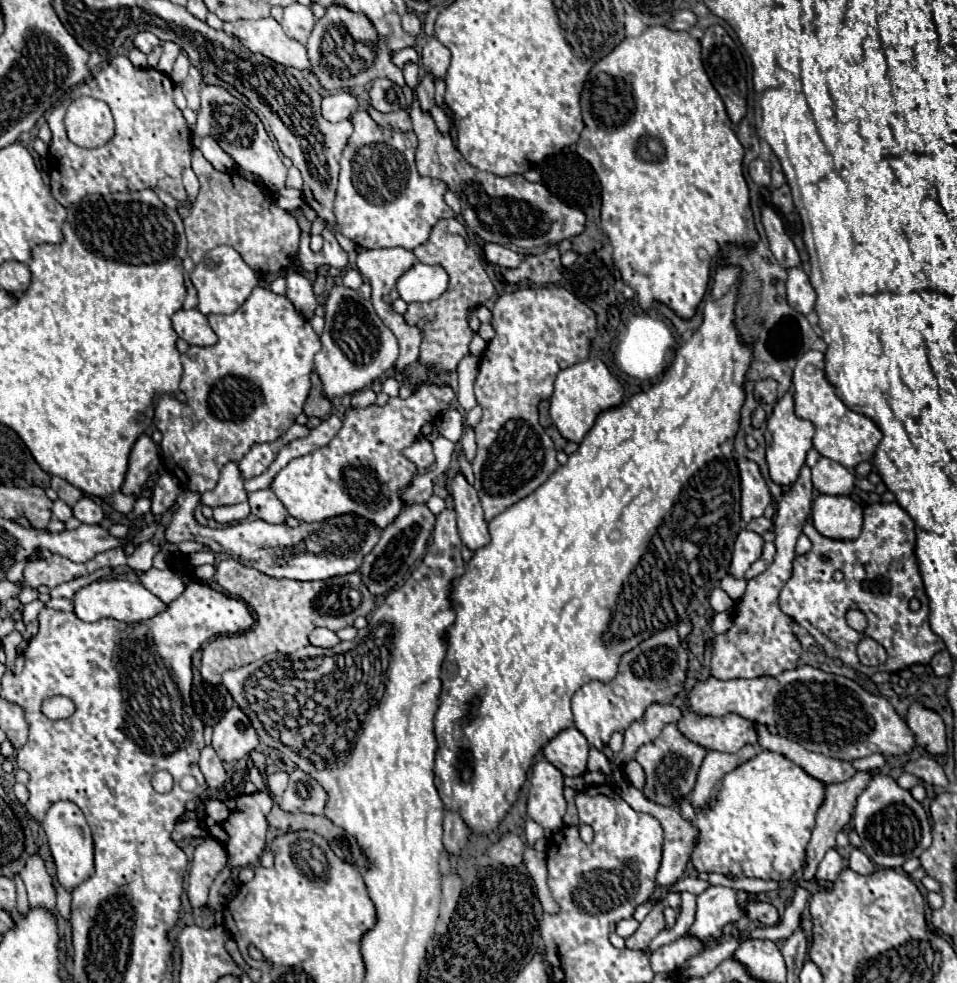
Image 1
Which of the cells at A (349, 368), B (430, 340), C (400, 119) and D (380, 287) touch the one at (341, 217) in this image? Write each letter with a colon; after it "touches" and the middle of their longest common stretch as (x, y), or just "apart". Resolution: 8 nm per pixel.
A: apart
B: touches (431, 230)
C: touches (384, 126)
D: touches (387, 246)

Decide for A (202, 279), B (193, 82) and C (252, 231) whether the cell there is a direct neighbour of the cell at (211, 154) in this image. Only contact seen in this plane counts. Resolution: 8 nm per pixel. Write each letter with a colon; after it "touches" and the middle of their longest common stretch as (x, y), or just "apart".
A: apart
B: apart
C: touches (212, 164)

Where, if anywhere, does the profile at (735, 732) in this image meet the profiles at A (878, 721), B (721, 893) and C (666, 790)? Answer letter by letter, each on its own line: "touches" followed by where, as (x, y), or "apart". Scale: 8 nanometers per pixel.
A: touches (722, 715)
B: apart
C: touches (689, 738)

